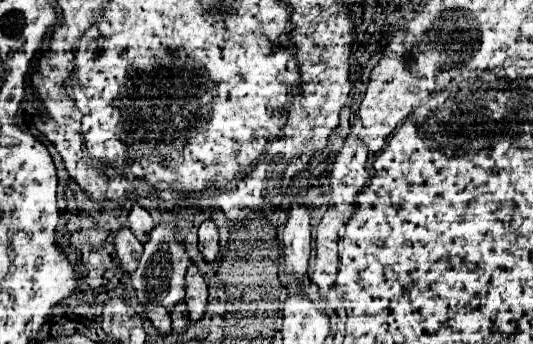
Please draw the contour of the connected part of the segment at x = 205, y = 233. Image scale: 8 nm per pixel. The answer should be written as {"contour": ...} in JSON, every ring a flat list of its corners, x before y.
{"contour":[[204,222,198,230,198,248,206,262,214,262,218,256,218,228,214,222]]}

